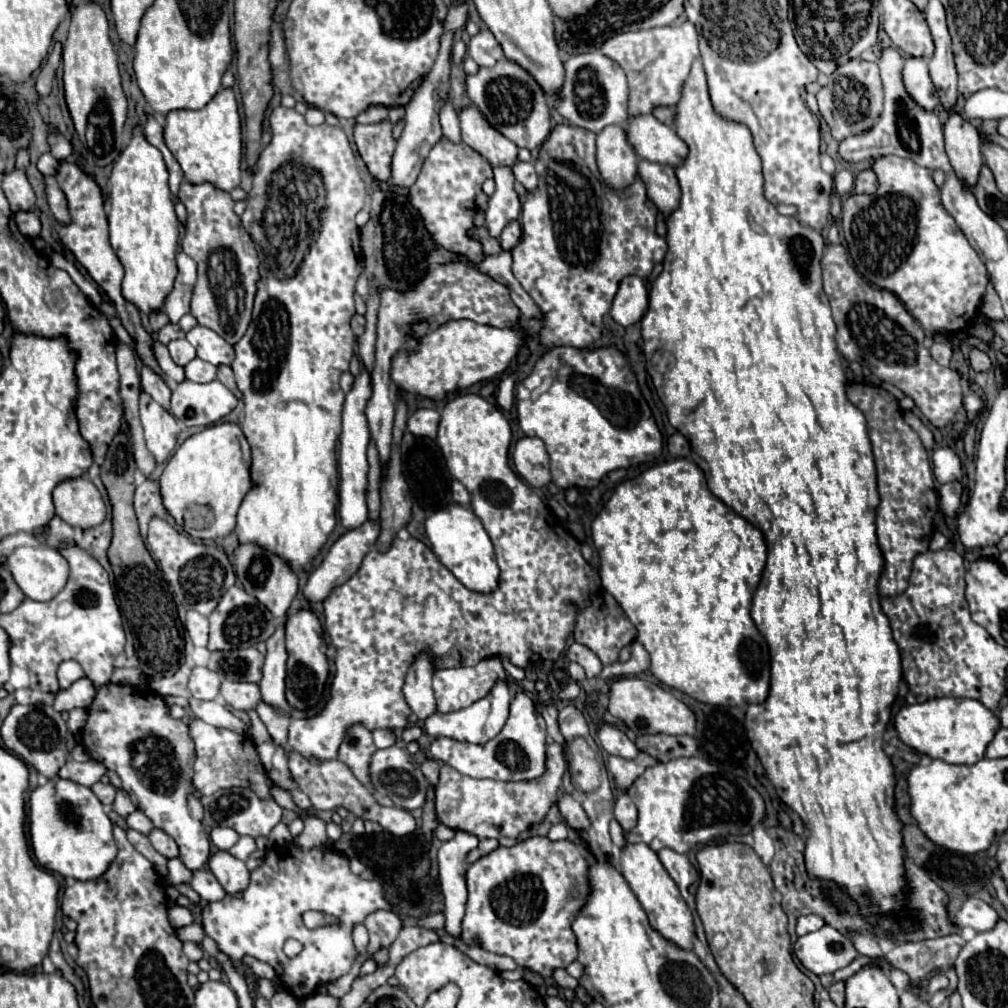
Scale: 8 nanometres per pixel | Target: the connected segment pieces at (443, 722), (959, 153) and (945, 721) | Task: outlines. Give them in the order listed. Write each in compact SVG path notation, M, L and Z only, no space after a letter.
M497 680L493 684L491 692L487 696L483 696L481 700L473 702L471 706L457 710L457 712L447 712L447 714L435 712L429 718L425 718L425 732L433 738L447 736L447 738L455 738L455 740L461 740L461 742L483 744L491 738L495 738L501 732L501 728L505 726L507 716L509 716L509 702L511 702L511 696L509 696L507 684L503 680Z
M949 110L943 134L945 134L945 152L949 156L955 174L965 184L975 186L979 170L983 166L981 136L977 128L955 110Z
M935 698L923 704L903 706L895 714L895 730L909 748L949 764L975 764L985 756L987 744L993 740L999 720L981 702L971 698Z

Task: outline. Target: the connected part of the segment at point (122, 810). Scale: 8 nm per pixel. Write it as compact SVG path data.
M117 790L117 798L115 798L115 802L113 802L113 810L115 810L119 816L123 816L123 818L127 818L131 812L135 812L135 806L133 806L133 802L129 800L129 796L125 794L125 790Z

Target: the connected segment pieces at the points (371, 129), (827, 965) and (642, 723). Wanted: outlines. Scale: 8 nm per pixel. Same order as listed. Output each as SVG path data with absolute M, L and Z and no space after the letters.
M389 120L379 124L355 126L355 144L359 148L359 154L365 160L369 172L379 182L387 182L391 178L391 158L395 150L391 128L393 126L389 124Z
M825 924L821 930L809 932L795 942L795 956L813 974L833 974L839 968L849 966L857 958L853 942Z
M623 676L611 682L609 686L609 712L621 718L637 736L639 734L695 734L695 716L693 712L677 700L673 694L663 690L659 684Z

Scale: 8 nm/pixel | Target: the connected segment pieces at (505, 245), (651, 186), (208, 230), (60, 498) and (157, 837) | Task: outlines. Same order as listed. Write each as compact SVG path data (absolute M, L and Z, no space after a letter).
M511 222L511 224L503 230L503 234L501 234L501 238L499 238L501 248L507 250L507 252L513 250L513 246L517 246L519 238L521 238L521 226L519 226L519 222Z
M649 160L639 162L639 176L645 182L647 198L665 214L669 216L679 206L679 184L675 170L667 164L657 164Z
M183 182L179 190L179 200L187 208L187 226L181 240L181 250L197 262L197 284L191 298L191 314L197 318L199 326L211 328L225 342L237 344L249 322L255 298L255 282L259 280L259 258L257 250L243 230L239 216L233 212L233 198L217 190L211 184L189 184Z
M69 478L53 490L55 512L69 526L91 528L105 520L105 504L99 490L87 478Z
M155 828L155 830L149 834L149 840L151 840L151 846L153 846L161 856L165 856L167 860L169 860L169 858L177 858L177 844L175 844L173 838L169 838L169 834L165 834L163 830Z

